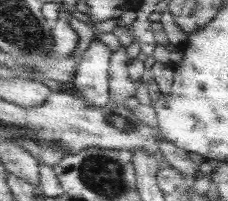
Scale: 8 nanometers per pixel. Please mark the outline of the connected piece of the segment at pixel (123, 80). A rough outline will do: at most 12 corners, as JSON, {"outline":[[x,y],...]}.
{"outline":[[124,46],[108,60],[109,100],[123,105],[135,96],[138,82],[127,75]]}

